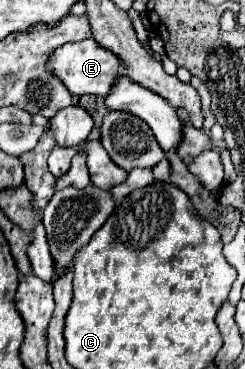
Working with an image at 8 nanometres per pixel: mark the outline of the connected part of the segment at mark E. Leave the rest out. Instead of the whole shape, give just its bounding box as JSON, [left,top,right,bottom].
[49,38,121,96]

